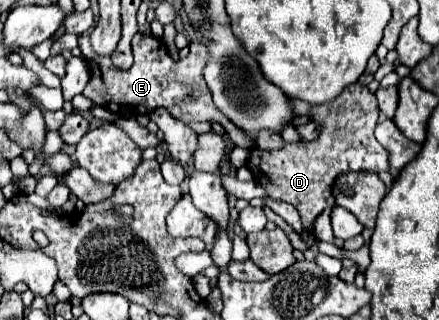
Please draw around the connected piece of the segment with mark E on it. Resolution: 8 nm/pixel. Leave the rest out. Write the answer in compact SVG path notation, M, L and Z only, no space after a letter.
M136 33L132 37L134 63L128 71L116 69L110 57L96 55L90 45L90 37L86 35L78 37L78 47L90 67L90 81L84 89L84 97L90 99L94 105L106 107L116 115L144 115L158 107L164 107L170 111L170 115L186 123L214 119L226 129L226 133L230 133L230 139L238 147L246 147L246 149L250 147L248 135L244 131L238 131L238 127L234 127L212 103L210 89L202 77L202 67L206 65L206 47L202 47L202 43L190 43L190 55L186 59L174 61L160 39L152 35Z

